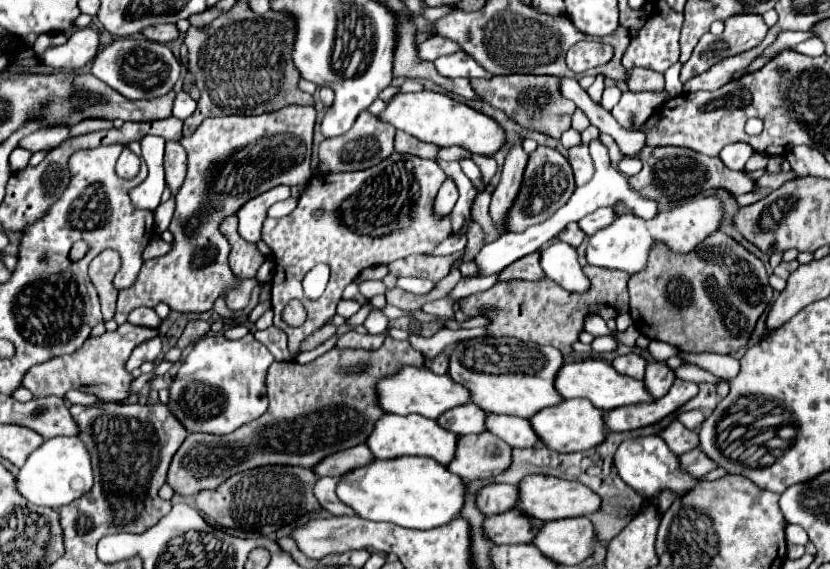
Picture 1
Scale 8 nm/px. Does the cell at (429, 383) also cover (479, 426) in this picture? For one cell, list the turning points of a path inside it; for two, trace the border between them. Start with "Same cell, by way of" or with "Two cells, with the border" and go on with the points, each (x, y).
Two cells, with the border (436, 420), (439, 418), (439, 415), (446, 413), (448, 410), (453, 410), (455, 407), (458, 407), (459, 405), (469, 404), (470, 402)

